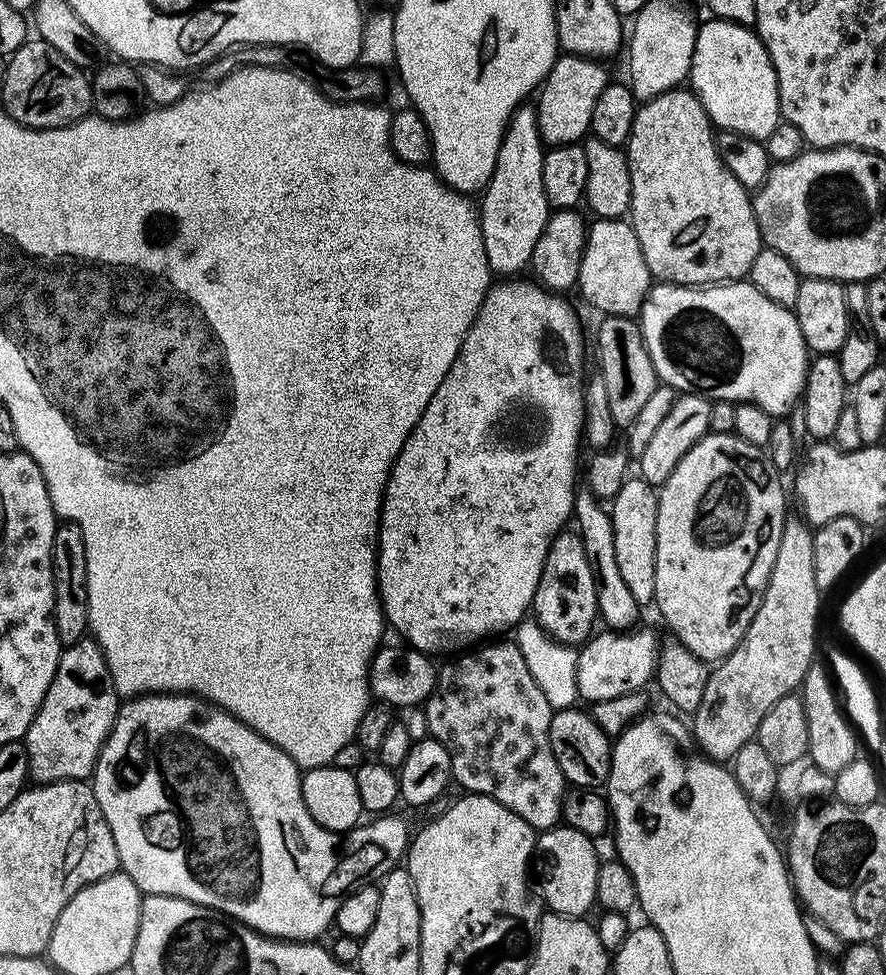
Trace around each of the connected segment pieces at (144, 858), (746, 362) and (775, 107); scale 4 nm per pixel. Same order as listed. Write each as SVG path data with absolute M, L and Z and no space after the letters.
M149 694L146 696L137 696L129 699L127 702L121 703L120 713L116 716L114 726L108 735L108 741L102 746L100 757L96 763L96 768L90 777L92 785L92 793L98 798L98 806L102 806L102 814L106 818L106 822L110 826L110 834L114 834L114 846L118 846L118 858L120 859L120 868L134 883L140 887L141 893L151 894L154 896L177 896L183 900L189 900L195 904L201 904L207 908L213 908L215 912L222 912L225 916L232 916L235 920L241 920L246 926L250 926L255 932L260 932L263 936L271 936L273 940L295 940L297 942L312 942L329 927L333 927L336 915L338 914L338 906L345 895L357 886L363 885L371 876L382 878L393 868L397 867L405 859L410 843L410 831L408 832L408 824L402 817L397 814L380 814L375 817L376 820L372 824L372 828L364 828L365 826L357 826L350 832L331 832L322 826L318 826L318 822L314 822L314 818L310 818L310 810L306 810L306 802L302 798L302 786L300 778L302 769L290 758L290 754L286 754L282 750L278 750L278 746L274 746L266 738L262 738L250 726L246 726L238 718L234 718L225 708L219 708L216 704L211 704L208 700L203 700L201 696L193 696L191 694Z
M747 279L711 286L653 283L638 313L638 323L657 381L669 384L677 393L706 396L713 402L757 404L774 418L787 417L801 403L810 353L795 311L770 302Z
M715 18L703 21L696 30L690 88L717 129L765 141L782 122L776 71L752 28Z

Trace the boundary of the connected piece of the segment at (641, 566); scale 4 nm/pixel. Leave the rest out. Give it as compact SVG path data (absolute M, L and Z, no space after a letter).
M639 478L625 480L622 490L610 501L610 515L614 526L614 555L618 570L626 581L634 602L648 606L656 599L654 570L656 569L656 547L658 538L658 492L651 484Z

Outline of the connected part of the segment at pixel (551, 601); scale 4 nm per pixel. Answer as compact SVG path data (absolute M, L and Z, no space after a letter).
M561 530L552 539L542 574L538 578L531 611L536 623L541 624L552 639L562 644L579 646L593 635L597 627L595 624L598 624L594 574L590 574L590 562L586 562L584 542L575 531Z

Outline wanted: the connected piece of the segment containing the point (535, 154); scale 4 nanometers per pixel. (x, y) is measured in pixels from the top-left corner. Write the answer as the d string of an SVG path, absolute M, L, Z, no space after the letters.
M521 106L510 118L498 150L494 174L488 187L483 189L478 200L478 215L482 242L486 246L486 262L489 273L500 278L512 278L532 263L534 246L546 230L550 205L542 186L542 162L546 145L540 137L536 109Z

